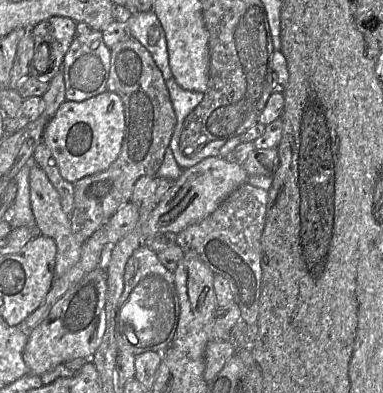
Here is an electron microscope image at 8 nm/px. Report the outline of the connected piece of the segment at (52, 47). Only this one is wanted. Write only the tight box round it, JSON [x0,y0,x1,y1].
[31,16,76,82]

